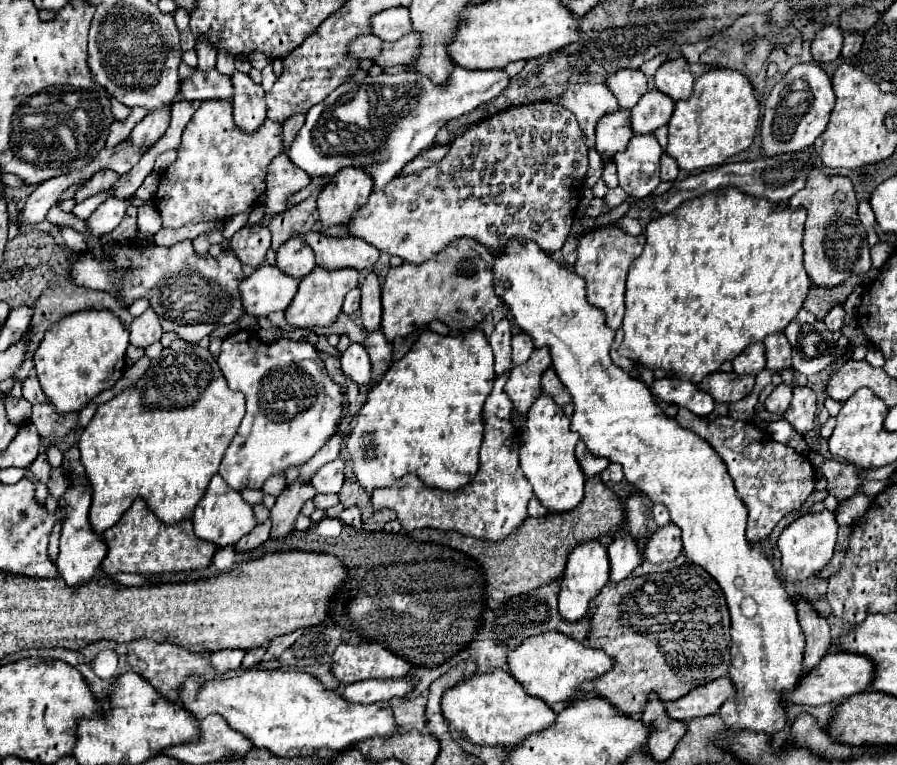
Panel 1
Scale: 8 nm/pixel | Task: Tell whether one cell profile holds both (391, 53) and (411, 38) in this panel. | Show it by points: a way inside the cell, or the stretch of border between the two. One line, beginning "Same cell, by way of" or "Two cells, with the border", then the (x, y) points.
Same cell, by way of (399, 46)

